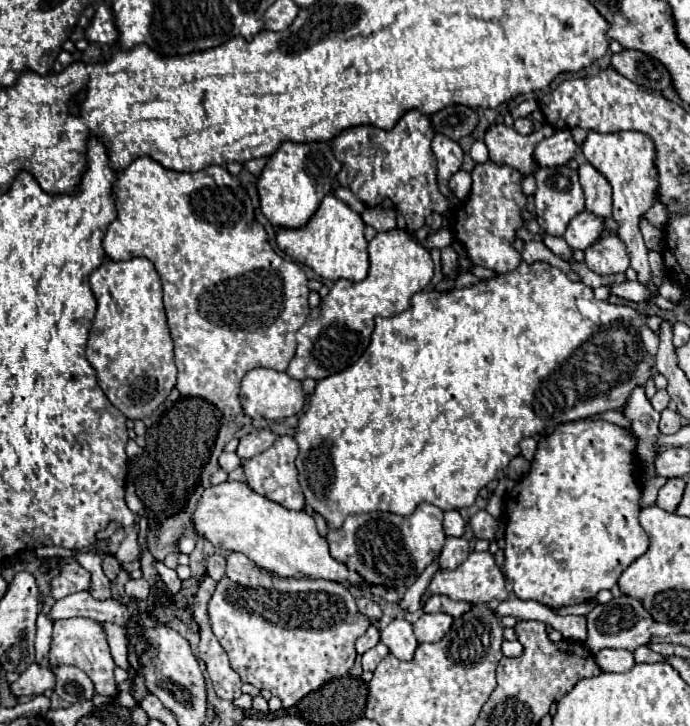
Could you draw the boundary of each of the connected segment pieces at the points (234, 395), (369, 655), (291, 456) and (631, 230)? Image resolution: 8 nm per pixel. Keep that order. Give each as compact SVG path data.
M139 157L125 171L119 173L115 193L117 193L117 219L105 231L103 249L105 249L107 257L113 259L113 261L127 261L127 259L133 259L133 257L147 257L149 261L153 261L157 273L161 275L163 303L165 303L165 311L167 311L167 323L169 323L169 329L171 329L171 337L175 341L175 365L179 369L175 387L179 389L181 395L193 395L193 397L201 397L201 399L213 403L223 415L233 415L233 417L243 415L243 405L241 405L241 399L239 399L243 377L251 369L257 369L257 367L287 371L289 361L295 355L295 331L305 323L305 319L309 315L309 305L307 305L309 289L307 289L305 271L297 263L293 263L289 259L283 259L273 251L273 247L269 245L265 227L255 219L253 203L251 203L247 191L221 165L209 165L207 169L197 171L197 173L177 173L177 171L165 169L163 165L159 165L151 157Z
M377 643L373 649L363 653L363 671L375 671L375 667L389 655L389 649L383 643Z
M281 435L281 437L277 437L277 441L269 449L265 449L259 455L243 461L245 481L255 493L259 493L259 495L263 495L263 497L287 507L287 509L301 511L303 505L305 505L305 497L303 497L303 491L301 491L301 485L299 485L299 479L297 479L299 473L297 473L297 467L295 467L295 459L297 459L295 439L289 437L289 435Z
M589 131L583 143L585 159L601 171L613 187L613 219L617 223L617 235L627 243L631 251L631 267L639 275L639 283L647 285L651 291L657 291L653 285L653 275L647 263L647 247L643 243L639 221L647 209L651 209L659 199L659 179L657 179L657 149L651 137L639 131L621 131L621 133L595 133Z

